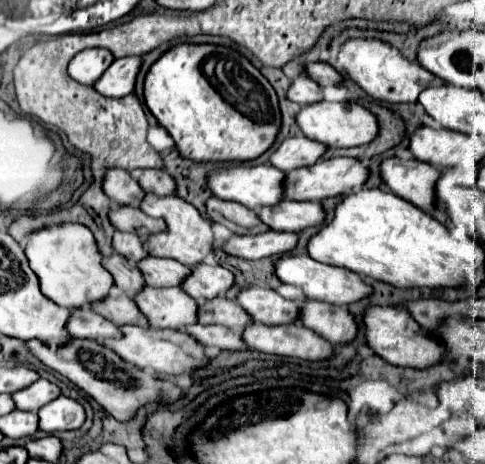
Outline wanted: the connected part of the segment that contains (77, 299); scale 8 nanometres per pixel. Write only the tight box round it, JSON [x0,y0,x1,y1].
[24,224,114,306]

